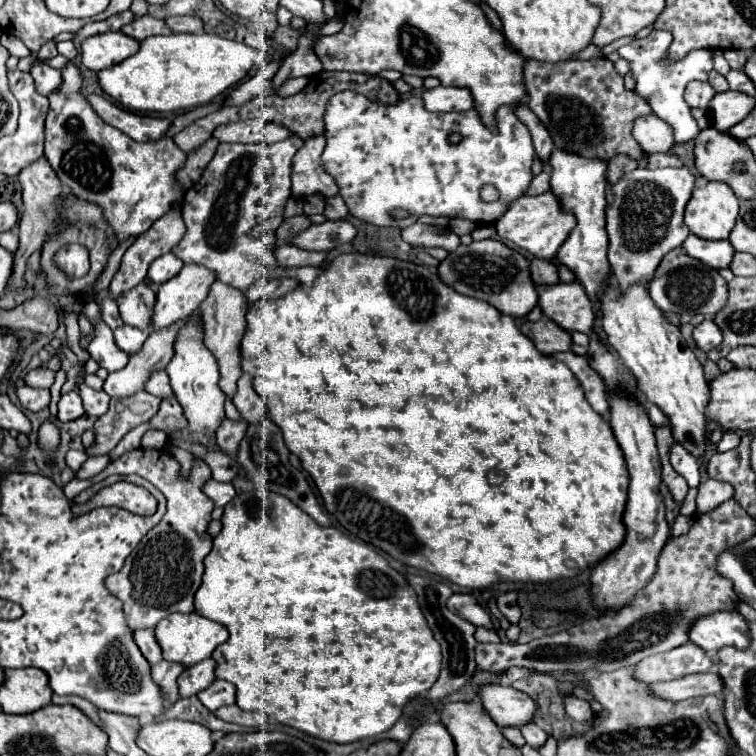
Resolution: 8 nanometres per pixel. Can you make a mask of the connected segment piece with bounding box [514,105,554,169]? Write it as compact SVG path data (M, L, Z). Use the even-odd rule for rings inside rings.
M520 105L516 111L518 119L528 127L530 135L532 135L532 143L534 143L534 149L536 149L536 157L544 163L544 167L548 169L548 161L550 161L550 155L554 151L554 143L552 143L552 137L550 133L546 131L546 127L534 117L534 113L530 113L528 105Z

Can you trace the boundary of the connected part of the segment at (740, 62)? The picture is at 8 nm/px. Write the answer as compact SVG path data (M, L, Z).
M728 49L728 51L724 51L724 57L726 57L726 61L730 63L730 67L732 69L736 69L736 71L742 71L742 67L744 67L744 63L746 63L746 53L742 53L742 51L734 51L734 49Z

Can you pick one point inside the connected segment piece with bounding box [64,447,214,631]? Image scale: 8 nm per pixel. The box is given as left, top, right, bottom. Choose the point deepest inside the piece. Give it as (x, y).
(161, 575)

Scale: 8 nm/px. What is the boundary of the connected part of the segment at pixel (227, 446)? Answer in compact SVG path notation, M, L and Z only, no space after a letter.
M222 421L222 427L218 429L216 433L216 439L218 439L218 447L222 453L226 455L232 455L236 457L238 455L238 445L244 437L244 431L246 431L246 423L244 421Z

